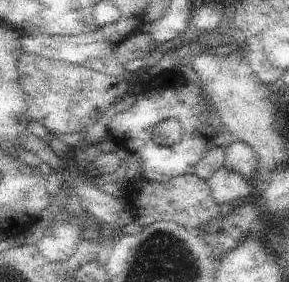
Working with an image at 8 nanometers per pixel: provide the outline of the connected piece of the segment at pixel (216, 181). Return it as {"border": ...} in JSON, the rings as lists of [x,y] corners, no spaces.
{"border":[[[226,165],[217,170],[208,181],[212,196],[218,204],[230,204],[239,207],[246,200],[252,199],[252,184],[241,174],[230,170]]]}

